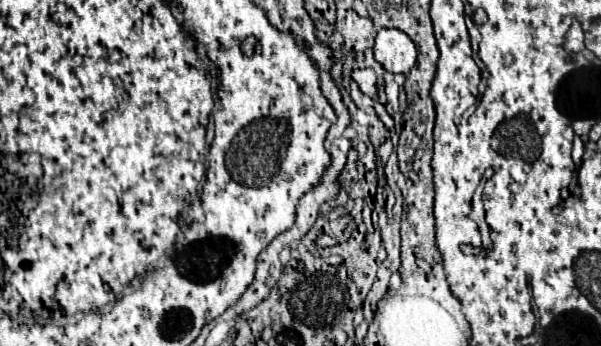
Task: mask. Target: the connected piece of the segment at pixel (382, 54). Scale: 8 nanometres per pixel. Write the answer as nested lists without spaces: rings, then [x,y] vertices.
[[[380,30],[374,44],[376,60],[388,72],[408,74],[416,64],[416,46],[402,30]]]

